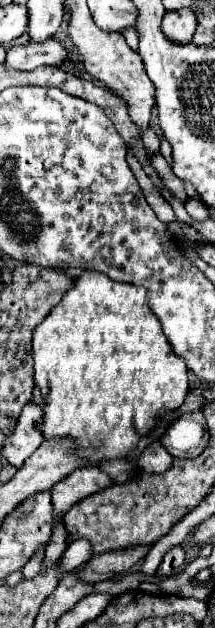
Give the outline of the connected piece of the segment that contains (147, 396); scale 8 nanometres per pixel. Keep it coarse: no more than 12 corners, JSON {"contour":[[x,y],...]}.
{"contour":[[84,272],[34,330],[44,440],[128,458],[188,394],[142,286]]}

